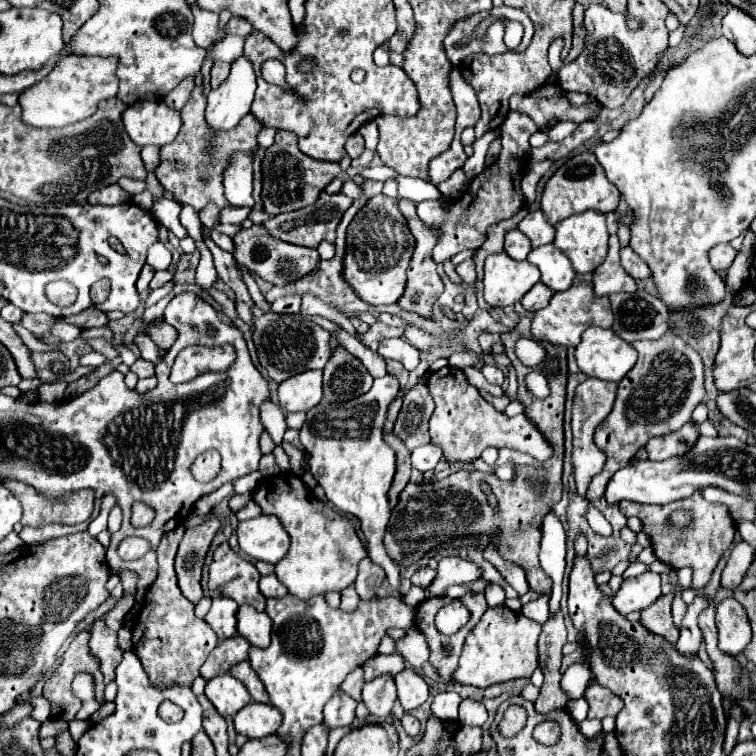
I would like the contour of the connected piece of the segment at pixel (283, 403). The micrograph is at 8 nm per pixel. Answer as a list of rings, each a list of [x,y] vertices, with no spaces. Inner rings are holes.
[[[307,370],[295,374],[279,384],[279,406],[285,412],[307,412],[315,404],[321,402],[323,388],[321,388],[321,370]]]

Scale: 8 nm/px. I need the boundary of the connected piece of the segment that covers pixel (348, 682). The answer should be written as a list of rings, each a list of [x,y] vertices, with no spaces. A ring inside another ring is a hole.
[[[355,668],[353,672],[347,674],[345,682],[341,684],[341,690],[345,690],[347,696],[351,696],[355,702],[361,702],[361,686],[365,684],[363,680],[363,668]]]

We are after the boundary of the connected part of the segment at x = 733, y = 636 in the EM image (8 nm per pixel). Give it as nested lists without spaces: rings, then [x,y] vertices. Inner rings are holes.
[[[725,598],[717,606],[715,620],[719,630],[719,648],[737,656],[751,638],[751,626],[745,608],[735,598]]]

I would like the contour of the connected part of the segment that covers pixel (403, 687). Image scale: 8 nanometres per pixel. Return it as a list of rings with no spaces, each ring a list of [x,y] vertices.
[[[405,668],[395,676],[401,706],[409,712],[427,700],[427,682],[413,670]]]

